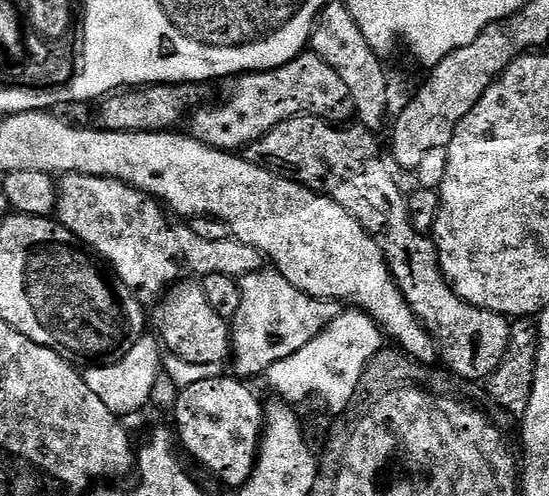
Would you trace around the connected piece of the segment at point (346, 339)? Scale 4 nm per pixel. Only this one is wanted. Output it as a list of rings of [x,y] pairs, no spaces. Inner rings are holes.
[[[346,308],[338,313],[332,324],[328,324],[328,328],[324,328],[324,332],[320,332],[320,336],[316,336],[316,340],[308,340],[300,352],[292,352],[292,356],[276,360],[276,364],[266,370],[264,381],[287,404],[299,404],[315,394],[328,409],[341,412],[361,383],[365,366],[383,346],[381,328],[363,310]]]

